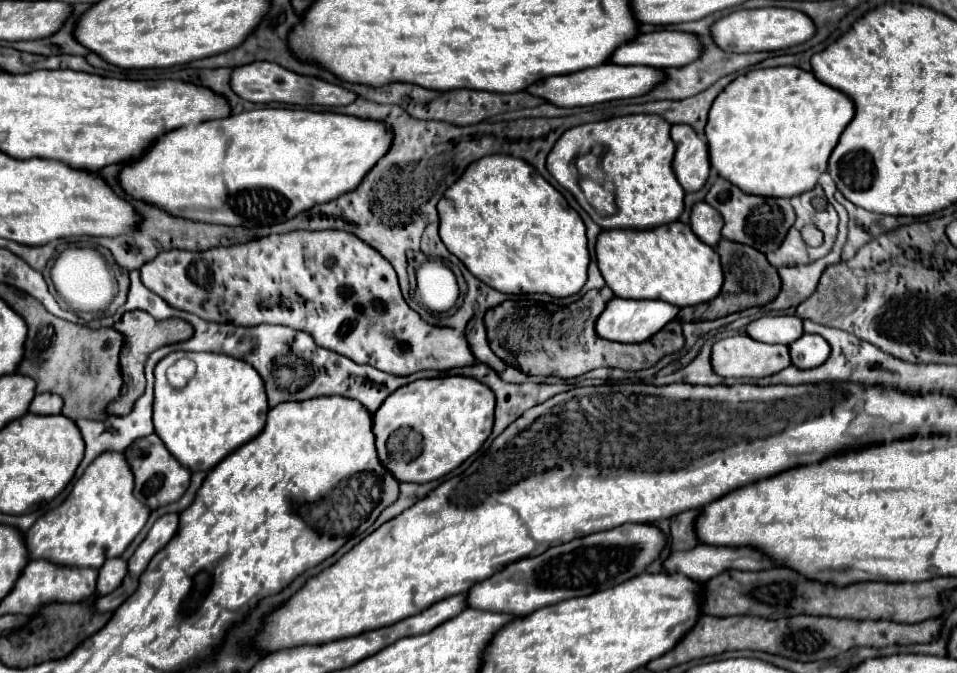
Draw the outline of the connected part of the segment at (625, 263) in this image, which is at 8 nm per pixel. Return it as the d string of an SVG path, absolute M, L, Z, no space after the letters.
M671 222L667 226L659 226L657 230L603 230L597 238L595 246L599 270L607 282L607 286L619 298L629 300L665 300L679 308L693 306L699 302L713 300L723 286L723 270L719 254L701 242L683 222Z

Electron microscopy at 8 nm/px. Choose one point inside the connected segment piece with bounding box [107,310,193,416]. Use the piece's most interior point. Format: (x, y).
(142, 334)

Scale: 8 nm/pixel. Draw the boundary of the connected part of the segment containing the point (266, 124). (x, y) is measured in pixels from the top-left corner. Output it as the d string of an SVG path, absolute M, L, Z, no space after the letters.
M257 108L163 134L141 158L125 162L117 180L123 192L133 200L157 206L175 218L245 228L273 226L357 188L387 148L389 134L385 134L385 126L377 126L377 122L361 122L359 118L333 112Z

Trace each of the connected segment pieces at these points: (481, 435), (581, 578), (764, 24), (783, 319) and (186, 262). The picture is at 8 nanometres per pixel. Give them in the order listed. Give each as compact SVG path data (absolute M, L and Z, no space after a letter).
M441 376L415 380L393 392L373 416L381 462L401 482L431 482L447 476L489 438L495 420L495 394L475 378Z
M623 524L605 532L595 532L553 546L541 556L523 558L505 566L491 578L477 582L467 592L465 604L467 608L473 610L491 610L499 614L527 616L543 606L607 590L633 576L639 576L645 570L645 566L651 564L661 554L663 546L665 546L663 532L649 524L637 526Z
M759 8L759 10L735 10L723 18L719 18L711 26L713 42L723 52L771 52L771 50L783 50L795 44L801 44L809 40L815 34L815 24L809 16L789 10L789 8Z
M763 316L747 326L747 334L765 344L791 344L803 336L803 324L797 316Z
M293 230L229 248L219 246L203 252L159 252L151 262L141 266L141 282L157 296L165 298L173 308L193 312L203 320L222 320L217 323L241 327L269 324L271 320L271 324L283 324L311 334L321 348L343 354L357 364L369 364L397 376L409 376L419 370L449 370L475 364L475 356L465 336L453 328L439 328L421 320L421 316L403 300L391 262L345 230Z

